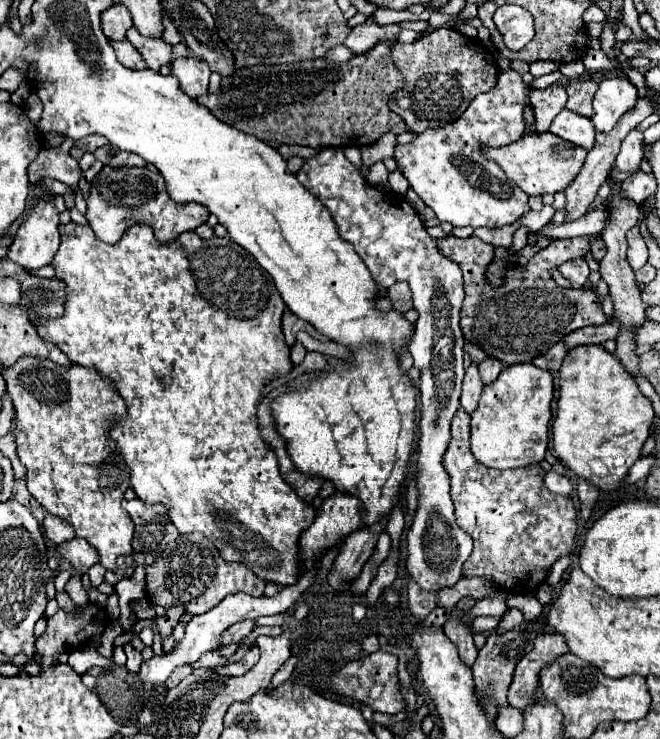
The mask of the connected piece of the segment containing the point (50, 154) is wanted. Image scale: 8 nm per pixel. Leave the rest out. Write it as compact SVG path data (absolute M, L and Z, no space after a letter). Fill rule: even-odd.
M65 139L55 149L41 149L29 165L29 183L37 183L43 177L57 179L69 187L77 187L77 181L81 177L81 169L77 159L69 155L69 149L73 147L73 139Z

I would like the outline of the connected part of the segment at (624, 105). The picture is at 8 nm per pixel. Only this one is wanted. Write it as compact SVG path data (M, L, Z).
M613 77L605 79L593 99L593 123L597 133L609 133L619 117L635 105L637 89L627 77Z

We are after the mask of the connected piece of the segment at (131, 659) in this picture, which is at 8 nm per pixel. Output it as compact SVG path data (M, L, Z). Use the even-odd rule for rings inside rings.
M129 643L125 645L125 653L127 653L127 663L125 667L131 671L131 673L137 673L139 671L139 665L141 665L141 655L137 655L139 651L133 649Z

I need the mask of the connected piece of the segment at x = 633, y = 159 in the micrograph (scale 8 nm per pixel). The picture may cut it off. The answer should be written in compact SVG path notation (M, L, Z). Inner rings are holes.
M631 129L621 143L615 167L619 171L637 171L641 159L643 159L643 131Z

